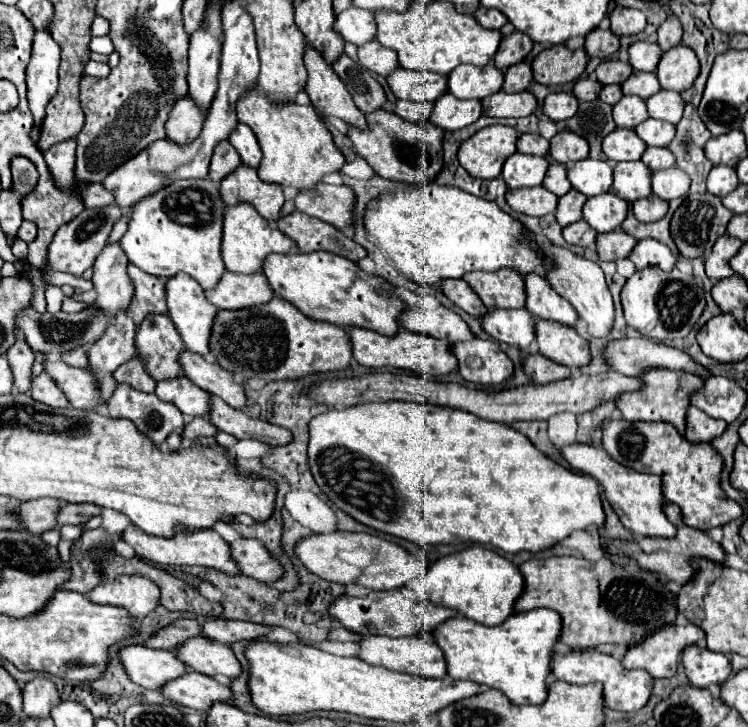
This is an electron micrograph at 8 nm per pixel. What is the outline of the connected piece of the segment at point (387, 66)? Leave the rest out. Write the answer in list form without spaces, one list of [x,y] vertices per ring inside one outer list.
[[[376,40],[358,48],[358,60],[364,68],[368,68],[380,76],[388,76],[390,72],[394,72],[400,66],[396,52],[392,52],[390,48],[384,48]]]

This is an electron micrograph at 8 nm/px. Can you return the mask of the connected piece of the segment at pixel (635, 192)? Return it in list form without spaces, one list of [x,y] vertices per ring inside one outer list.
[[[618,162],[614,166],[612,190],[626,202],[648,198],[652,194],[652,172],[638,162]]]

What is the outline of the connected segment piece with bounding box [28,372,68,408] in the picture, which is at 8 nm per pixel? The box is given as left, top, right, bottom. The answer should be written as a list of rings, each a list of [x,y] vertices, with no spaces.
[[[44,372],[40,376],[32,378],[32,386],[30,386],[28,394],[34,400],[44,402],[44,404],[48,404],[52,408],[64,408],[64,406],[68,406],[66,396],[56,388],[56,384],[52,382],[52,378],[48,378]]]

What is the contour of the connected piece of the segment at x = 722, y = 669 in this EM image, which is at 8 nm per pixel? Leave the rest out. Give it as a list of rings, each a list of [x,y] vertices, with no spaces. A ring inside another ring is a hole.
[[[686,646],[682,652],[682,664],[690,684],[696,688],[722,684],[732,672],[730,660],[724,654],[700,646]]]

